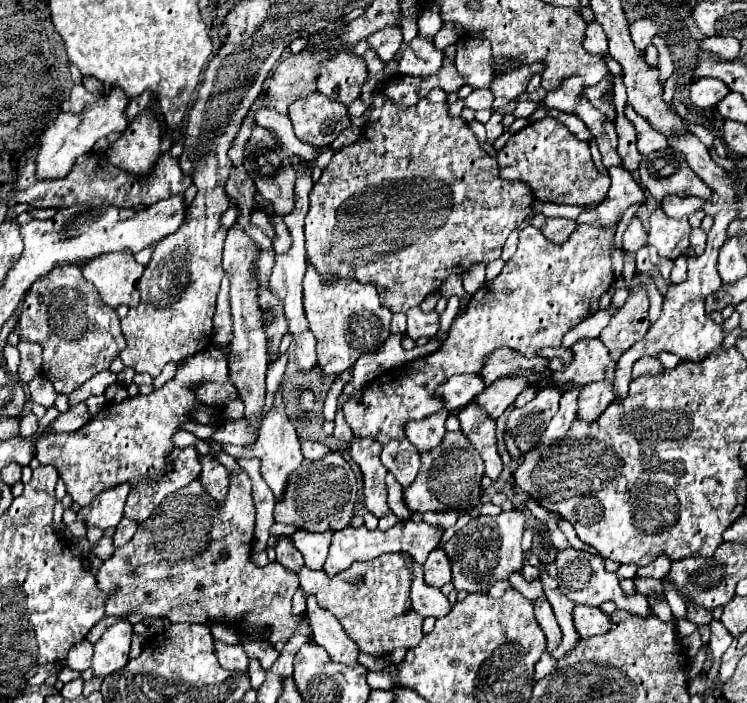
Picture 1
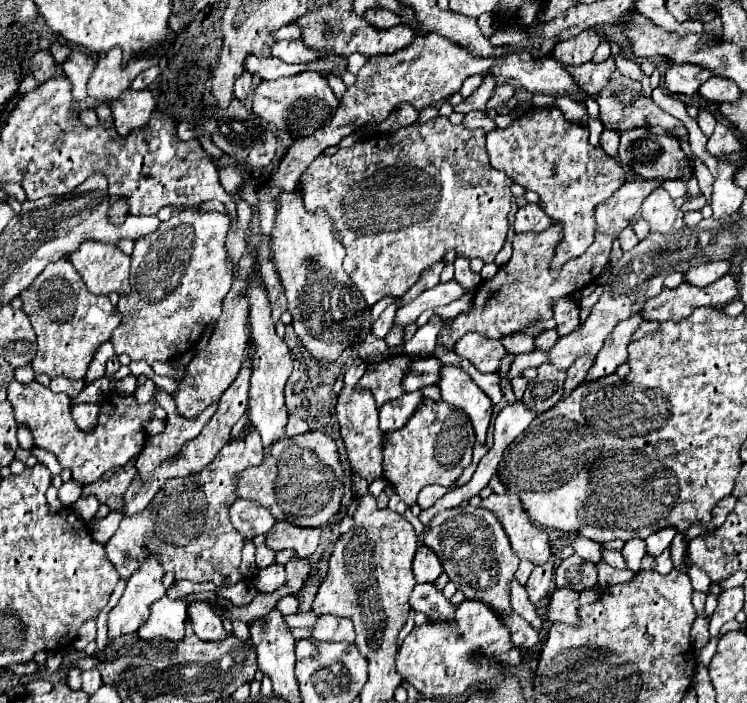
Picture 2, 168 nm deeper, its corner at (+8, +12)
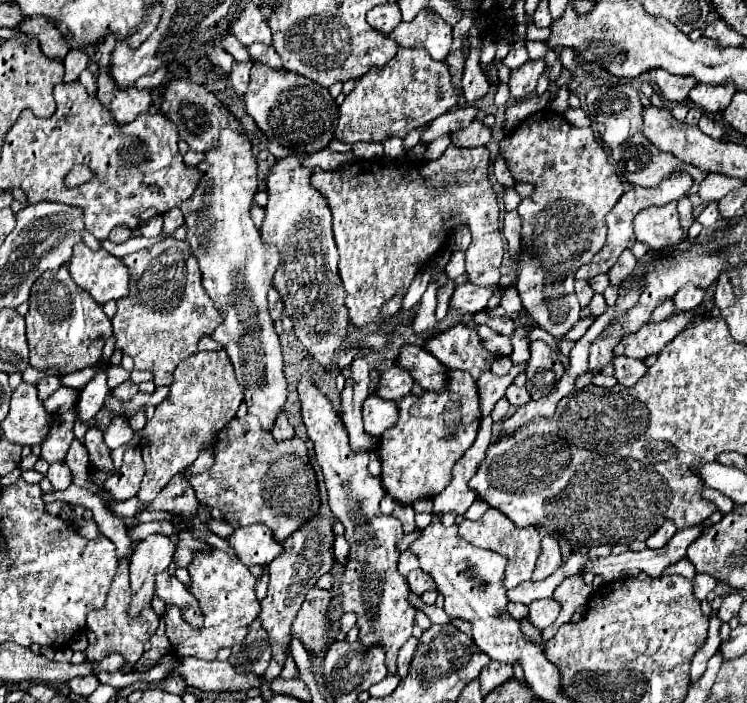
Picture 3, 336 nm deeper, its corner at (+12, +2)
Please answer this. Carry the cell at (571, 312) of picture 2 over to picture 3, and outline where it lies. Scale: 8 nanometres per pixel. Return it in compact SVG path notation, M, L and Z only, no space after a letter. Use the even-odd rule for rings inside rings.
M548 108L528 116L512 136L504 138L500 154L506 158L514 180L534 186L532 194L518 206L524 250L516 258L516 288L540 328L560 340L580 318L574 292L576 270L604 246L604 218L625 192L623 181L596 142L592 128L576 128Z

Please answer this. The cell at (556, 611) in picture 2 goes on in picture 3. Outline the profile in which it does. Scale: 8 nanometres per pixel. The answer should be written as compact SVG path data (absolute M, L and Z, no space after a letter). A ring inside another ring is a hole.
M544 598L544 600L534 600L530 604L528 618L536 628L544 630L556 622L558 614L560 614L560 604L554 598Z

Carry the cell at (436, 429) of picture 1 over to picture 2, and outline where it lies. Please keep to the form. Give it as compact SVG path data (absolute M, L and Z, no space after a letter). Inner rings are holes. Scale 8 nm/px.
M406 392L396 400L390 400L388 404L384 404L379 411L379 427L384 434L404 428L404 424L412 418L412 412L416 412L416 408L420 408L420 404L424 402L422 392Z

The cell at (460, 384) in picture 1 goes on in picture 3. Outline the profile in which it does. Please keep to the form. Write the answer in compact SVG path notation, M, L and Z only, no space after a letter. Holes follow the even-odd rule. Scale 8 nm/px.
M394 366L388 372L380 374L380 394L376 394L376 396L384 398L384 400L398 400L398 398L410 394L412 384L414 384L412 376L406 370Z

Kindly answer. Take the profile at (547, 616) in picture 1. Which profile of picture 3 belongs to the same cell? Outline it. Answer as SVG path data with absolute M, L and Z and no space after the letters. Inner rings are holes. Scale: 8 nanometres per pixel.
M544 534L542 542L540 542L540 556L538 556L536 568L532 572L532 580L544 580L560 564L562 564L562 556L560 556L560 546L558 546L556 538L550 534Z

